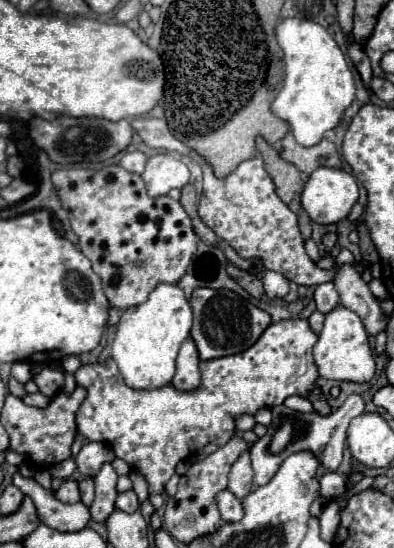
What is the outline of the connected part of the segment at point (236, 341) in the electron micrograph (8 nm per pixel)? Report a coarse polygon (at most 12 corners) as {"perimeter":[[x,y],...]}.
{"perimeter":[[198,287],[200,361],[248,349],[270,315],[230,289]]}

